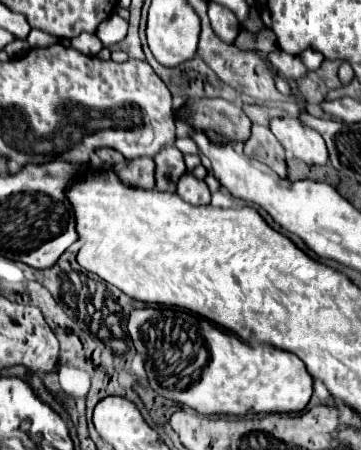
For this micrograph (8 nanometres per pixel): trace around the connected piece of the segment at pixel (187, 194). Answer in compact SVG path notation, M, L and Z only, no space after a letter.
M185 173L181 179L179 179L179 187L177 187L177 195L191 203L191 205L207 205L211 201L211 193L209 193L209 187L205 185L205 181L201 179L195 179L191 173Z

